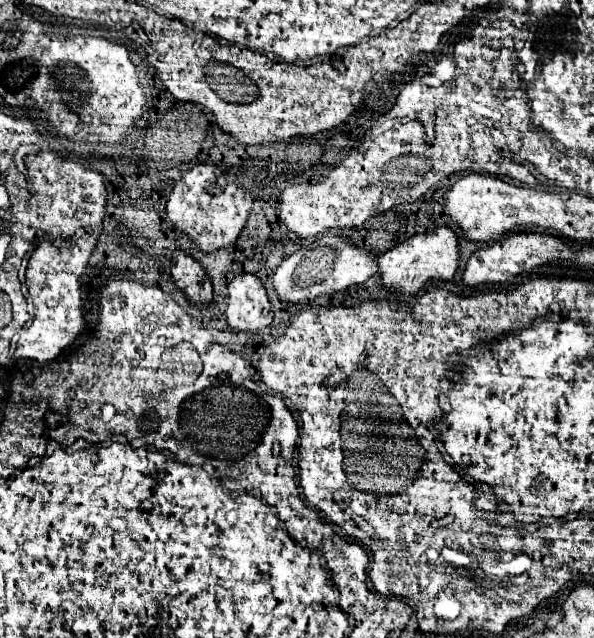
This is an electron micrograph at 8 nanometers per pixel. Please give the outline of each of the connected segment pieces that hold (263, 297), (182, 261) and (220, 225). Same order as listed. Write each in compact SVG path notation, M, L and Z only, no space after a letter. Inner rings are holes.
M243 273L229 283L225 315L235 331L257 331L271 325L273 309L259 277Z
M177 249L171 259L171 275L177 287L187 295L193 303L209 303L213 299L213 285L203 269L203 265L191 257L187 251ZM203 275L205 275L205 299L203 299Z
M207 161L189 169L181 177L181 181L175 183L171 197L167 201L167 215L183 233L187 233L195 243L199 243L197 247L201 251L211 253L231 245L239 237L249 217L251 205L253 205L251 193L231 183L227 185L223 171L215 163Z

